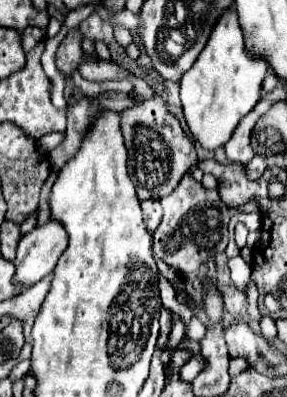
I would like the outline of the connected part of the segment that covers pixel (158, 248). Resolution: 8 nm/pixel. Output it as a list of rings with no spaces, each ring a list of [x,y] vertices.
[[[185,175],[171,195],[161,199],[163,219],[153,233],[153,253],[167,265],[181,269],[183,273],[197,271],[199,265],[227,247],[227,223],[239,211],[257,211],[253,203],[241,205],[237,209],[227,207],[215,189],[205,189],[195,183],[193,175]]]

